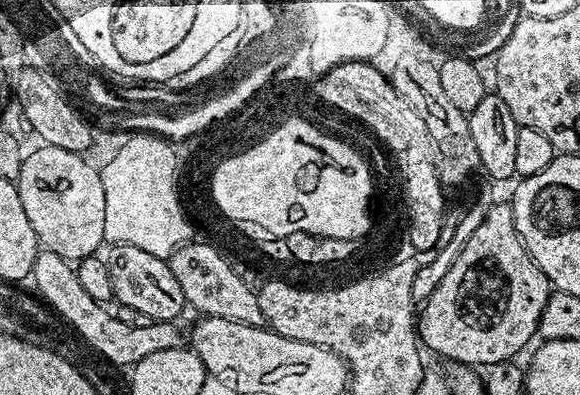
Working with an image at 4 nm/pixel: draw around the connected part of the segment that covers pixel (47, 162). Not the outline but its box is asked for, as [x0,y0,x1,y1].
[16,145,104,260]

